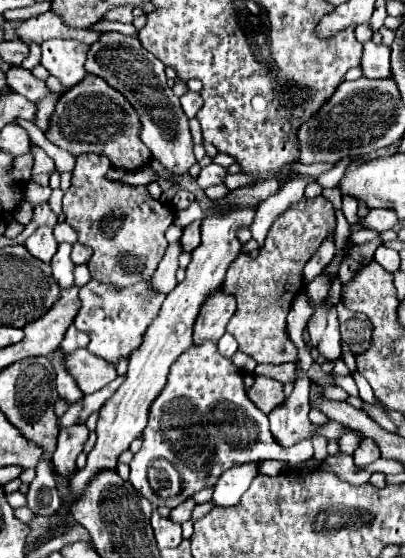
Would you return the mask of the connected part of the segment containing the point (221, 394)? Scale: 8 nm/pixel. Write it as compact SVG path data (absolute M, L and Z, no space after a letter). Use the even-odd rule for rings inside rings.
M214 342L190 346L170 368L168 382L152 402L148 414L148 426L142 434L142 448L138 452L136 490L154 504L176 508L186 498L192 498L202 488L214 486L218 478L236 464L258 460L280 460L286 464L298 464L314 458L310 440L304 440L292 448L276 444L268 430L268 416L250 402L244 392L242 370L222 356ZM154 460L168 460L182 478L182 490L174 500L162 500L152 494L148 480L148 468Z

